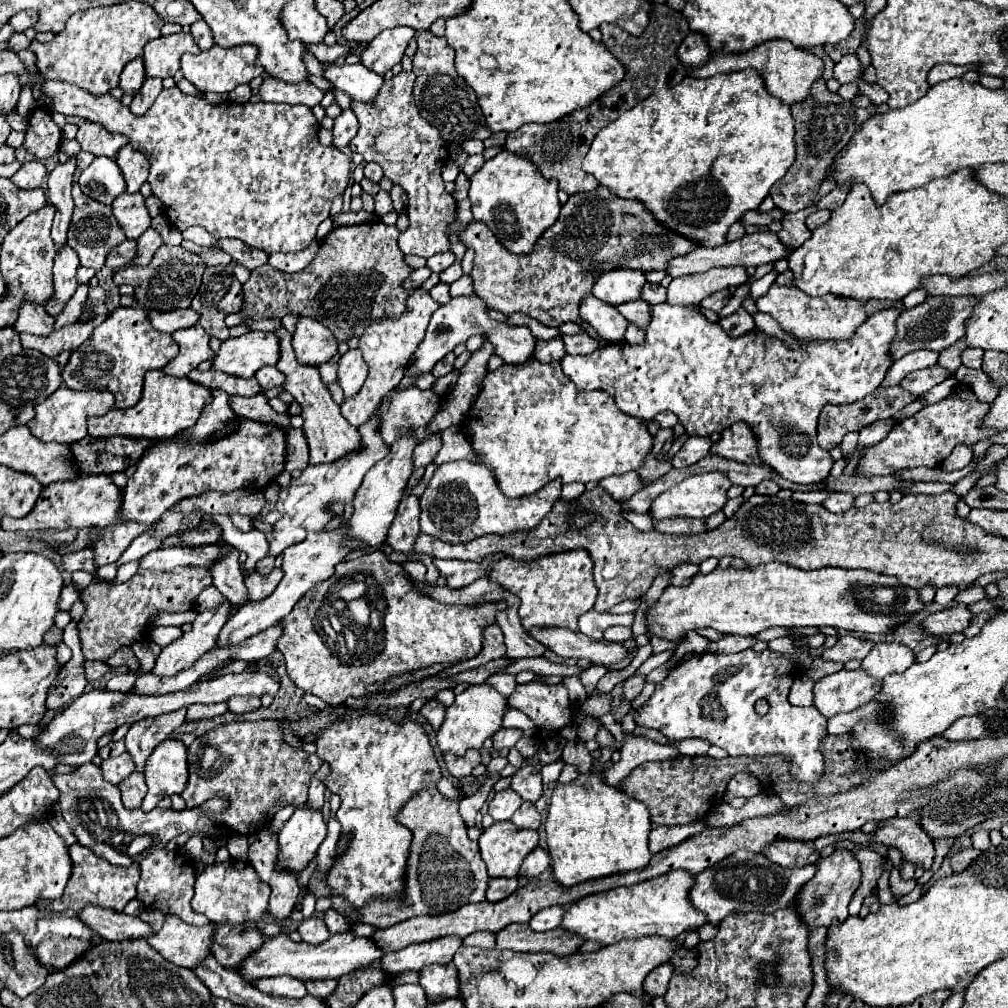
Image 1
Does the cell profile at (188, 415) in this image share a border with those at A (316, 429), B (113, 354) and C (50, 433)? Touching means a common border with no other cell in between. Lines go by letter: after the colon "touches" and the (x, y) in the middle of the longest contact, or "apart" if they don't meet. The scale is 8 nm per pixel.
A: apart
B: touches (141, 393)
C: touches (94, 416)

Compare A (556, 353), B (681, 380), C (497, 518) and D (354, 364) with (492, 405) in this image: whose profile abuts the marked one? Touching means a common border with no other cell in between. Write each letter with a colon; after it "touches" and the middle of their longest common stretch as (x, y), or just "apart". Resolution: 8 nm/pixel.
A: touches (545, 362)
B: touches (599, 390)
C: touches (518, 496)
D: apart

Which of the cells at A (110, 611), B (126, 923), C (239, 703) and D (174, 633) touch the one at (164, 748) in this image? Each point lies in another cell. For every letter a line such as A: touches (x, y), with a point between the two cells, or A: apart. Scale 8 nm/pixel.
A: apart
B: apart
C: apart
D: apart

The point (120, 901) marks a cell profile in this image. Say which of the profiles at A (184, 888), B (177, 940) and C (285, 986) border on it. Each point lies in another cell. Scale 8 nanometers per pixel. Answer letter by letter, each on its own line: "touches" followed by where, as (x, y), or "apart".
A: touches (138, 880)
B: apart
C: apart

